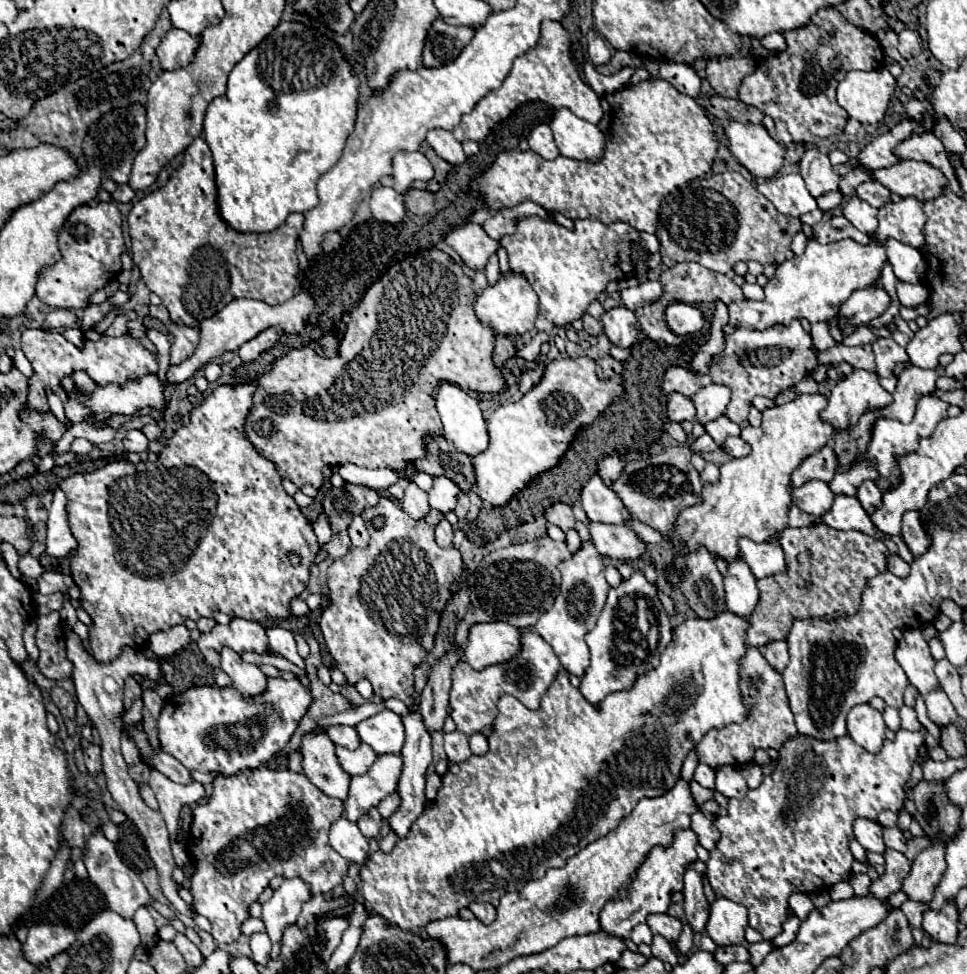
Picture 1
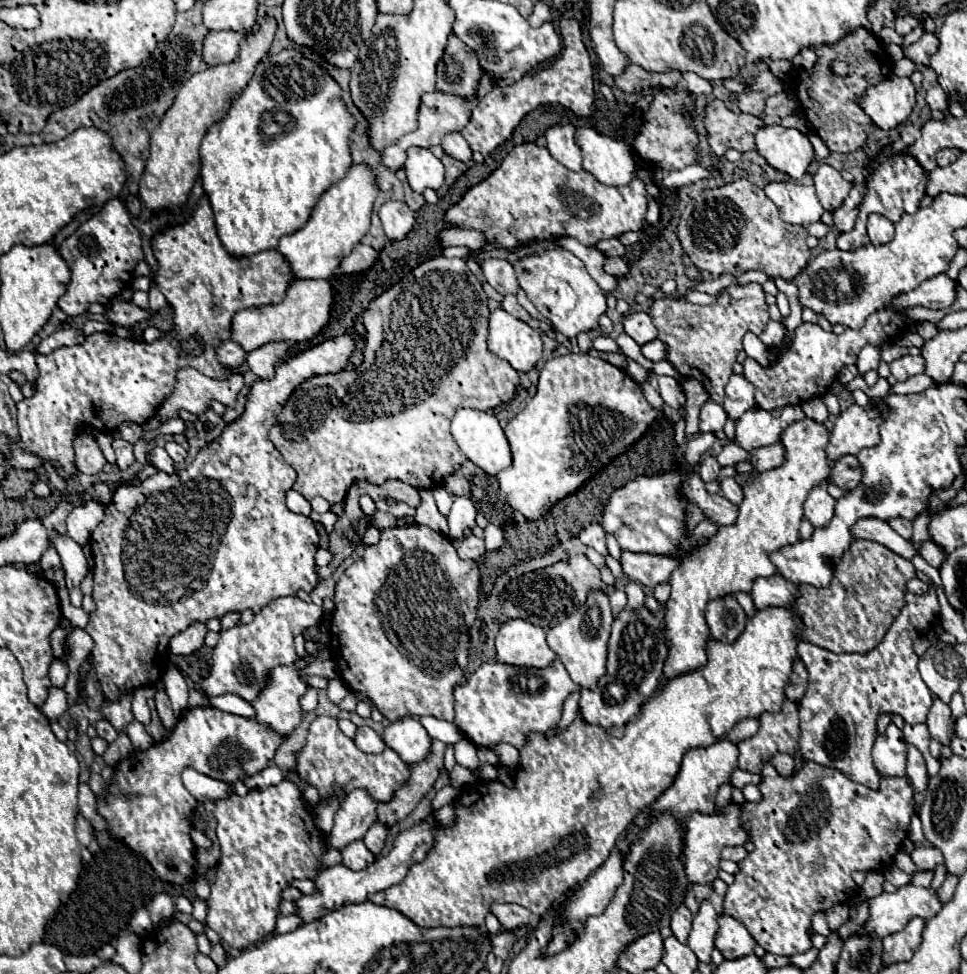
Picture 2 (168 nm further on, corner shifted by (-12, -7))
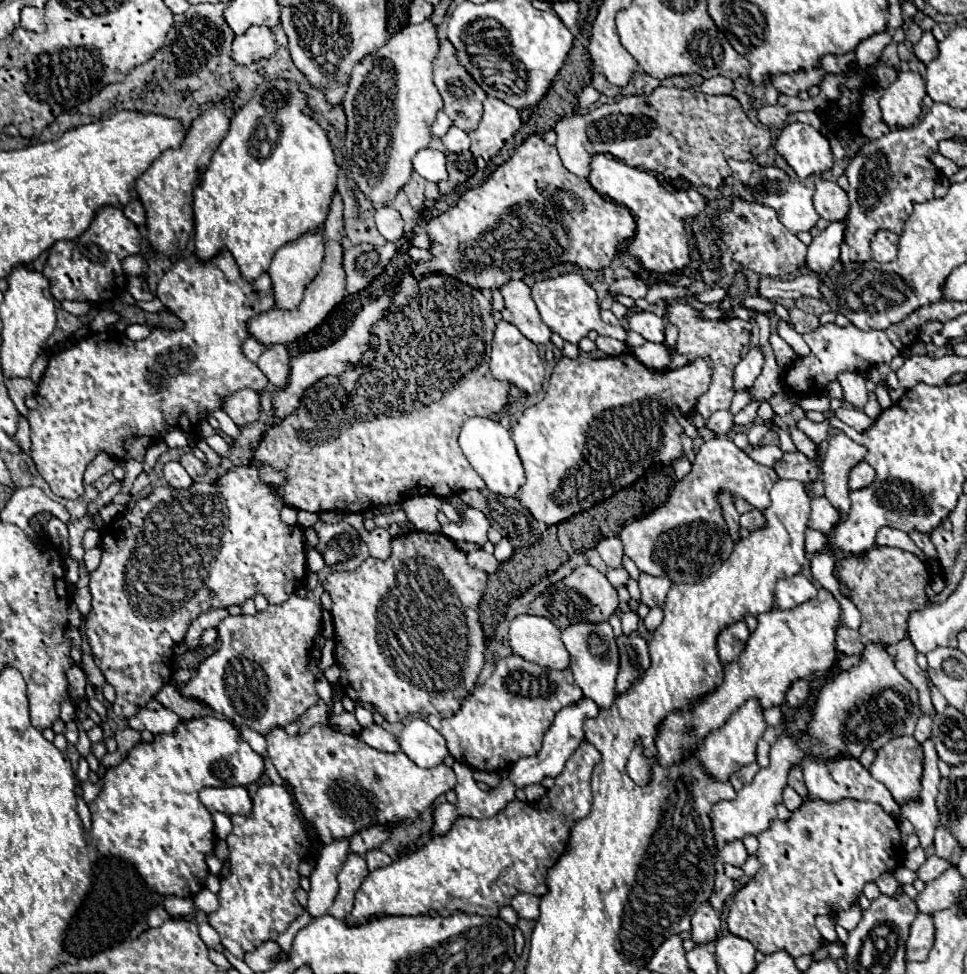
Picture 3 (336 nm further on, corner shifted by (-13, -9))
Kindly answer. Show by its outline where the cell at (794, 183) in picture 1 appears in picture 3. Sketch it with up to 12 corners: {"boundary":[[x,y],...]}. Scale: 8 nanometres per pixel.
{"boundary":[[728,159],[732,175],[792,231],[820,215],[814,191],[778,167]]}

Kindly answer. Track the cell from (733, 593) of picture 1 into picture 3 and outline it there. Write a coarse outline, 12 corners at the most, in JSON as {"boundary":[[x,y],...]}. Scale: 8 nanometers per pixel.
{"boundary":[[802,573],[776,583],[774,603],[782,609],[812,599],[818,591]]}

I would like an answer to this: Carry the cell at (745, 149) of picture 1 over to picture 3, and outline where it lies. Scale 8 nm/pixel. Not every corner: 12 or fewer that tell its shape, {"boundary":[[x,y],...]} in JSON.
{"boundary":[[788,123],[774,149],[798,179],[834,163],[828,139],[806,123]]}

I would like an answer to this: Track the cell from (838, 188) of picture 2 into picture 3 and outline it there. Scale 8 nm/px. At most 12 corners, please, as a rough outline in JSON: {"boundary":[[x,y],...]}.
{"boundary":[[816,181],[814,207],[828,221],[842,221],[850,201],[836,181]]}

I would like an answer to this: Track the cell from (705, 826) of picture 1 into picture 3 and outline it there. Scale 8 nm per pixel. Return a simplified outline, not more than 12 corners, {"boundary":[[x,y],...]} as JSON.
{"boundary":[[742,841],[722,847],[724,863],[734,867],[748,859]]}

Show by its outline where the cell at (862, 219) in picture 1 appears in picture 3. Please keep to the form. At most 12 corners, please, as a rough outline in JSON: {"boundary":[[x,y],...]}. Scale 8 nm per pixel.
{"boundary":[[878,229],[872,237],[872,259],[896,259],[898,235]]}

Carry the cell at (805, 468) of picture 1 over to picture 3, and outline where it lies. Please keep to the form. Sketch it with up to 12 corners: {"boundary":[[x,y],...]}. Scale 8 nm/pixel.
{"boundary":[[866,461],[848,473],[850,489],[868,487],[874,481],[874,469]]}

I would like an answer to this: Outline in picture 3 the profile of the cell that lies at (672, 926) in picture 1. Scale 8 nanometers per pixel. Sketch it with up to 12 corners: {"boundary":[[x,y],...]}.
{"boundary":[[700,905],[690,921],[694,943],[714,941],[720,915]]}

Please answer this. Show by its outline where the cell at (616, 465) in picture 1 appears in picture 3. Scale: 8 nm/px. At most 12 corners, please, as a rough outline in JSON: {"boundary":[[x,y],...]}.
{"boundary":[[760,401],[750,402],[734,416],[735,425],[753,423]]}

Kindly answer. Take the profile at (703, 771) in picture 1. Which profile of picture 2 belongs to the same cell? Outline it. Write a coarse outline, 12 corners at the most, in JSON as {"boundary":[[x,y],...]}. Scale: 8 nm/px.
{"boundary":[[741,769],[733,771],[731,785],[759,785],[759,773],[747,773]]}

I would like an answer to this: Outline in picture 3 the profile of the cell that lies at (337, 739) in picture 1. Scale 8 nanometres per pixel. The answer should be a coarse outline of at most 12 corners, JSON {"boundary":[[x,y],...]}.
{"boundary":[[378,725],[362,729],[360,739],[376,751],[400,751],[400,745]]}

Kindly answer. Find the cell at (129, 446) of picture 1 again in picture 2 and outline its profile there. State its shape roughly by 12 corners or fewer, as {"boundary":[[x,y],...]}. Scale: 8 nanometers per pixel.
{"boundary":[[163,447],[151,451],[151,463],[165,473],[175,473],[175,463]]}

